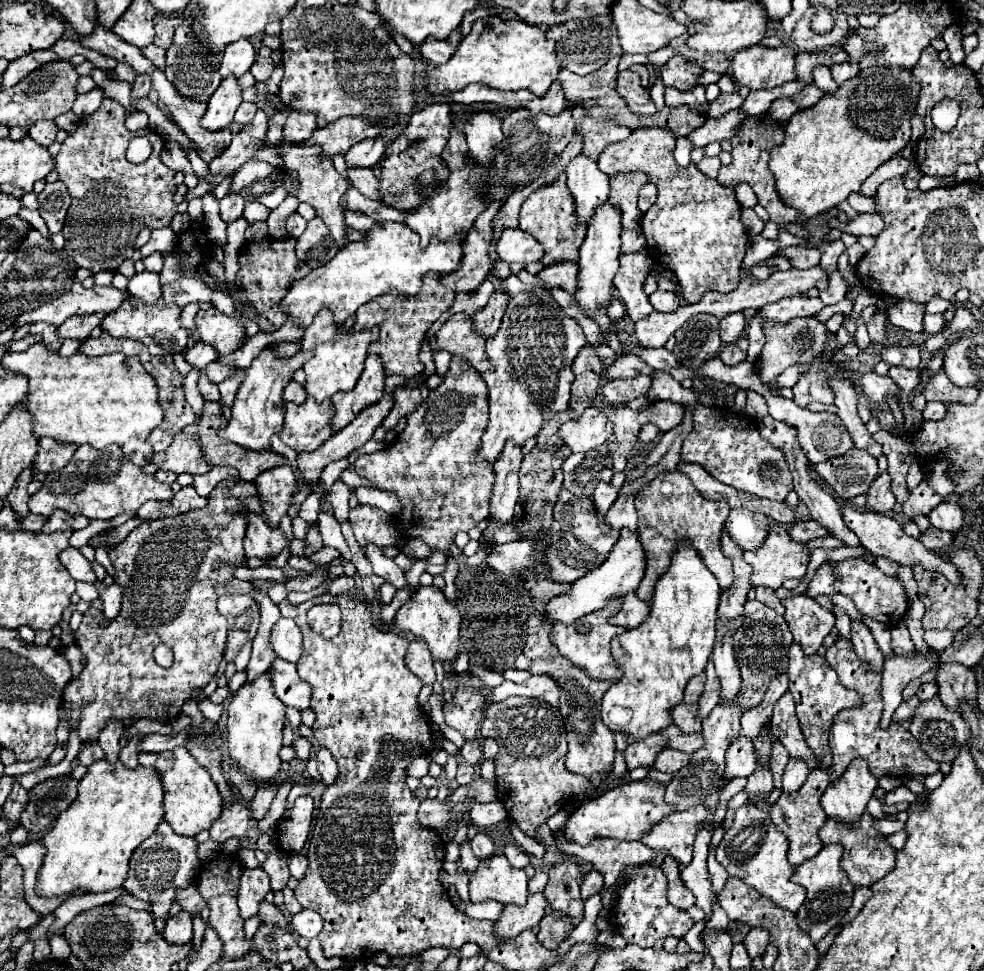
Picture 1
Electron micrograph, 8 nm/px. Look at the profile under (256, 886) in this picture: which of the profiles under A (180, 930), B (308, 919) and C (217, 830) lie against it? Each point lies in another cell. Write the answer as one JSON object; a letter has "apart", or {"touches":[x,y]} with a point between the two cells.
{"A":"apart","B":"apart","C":"apart"}

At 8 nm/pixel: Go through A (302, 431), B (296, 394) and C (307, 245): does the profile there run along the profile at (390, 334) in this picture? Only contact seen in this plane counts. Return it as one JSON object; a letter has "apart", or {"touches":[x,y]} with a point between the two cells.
{"A":"apart","B":"apart","C":"apart"}

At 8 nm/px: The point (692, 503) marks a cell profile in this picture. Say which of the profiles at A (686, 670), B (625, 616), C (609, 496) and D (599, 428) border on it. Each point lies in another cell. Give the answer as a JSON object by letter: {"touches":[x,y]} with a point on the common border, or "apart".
{"A":{"touches":[701,559]},"B":{"touches":[640,597]},"C":"apart","D":"apart"}

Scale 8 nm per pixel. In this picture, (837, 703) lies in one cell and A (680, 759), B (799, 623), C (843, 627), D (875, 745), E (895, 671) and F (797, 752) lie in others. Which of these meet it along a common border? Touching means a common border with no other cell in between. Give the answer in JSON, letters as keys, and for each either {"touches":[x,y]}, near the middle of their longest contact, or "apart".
{"A":"apart","B":{"touches":[803,650]},"C":"apart","D":{"touches":[840,709]},"E":"apart","F":{"touches":[801,729]}}

